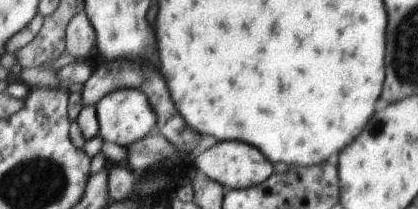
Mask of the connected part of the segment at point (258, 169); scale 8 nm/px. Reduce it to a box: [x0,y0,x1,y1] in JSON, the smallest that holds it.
[194,140,275,190]

